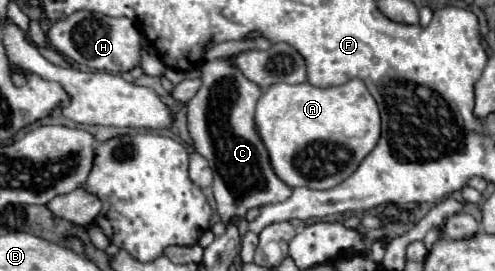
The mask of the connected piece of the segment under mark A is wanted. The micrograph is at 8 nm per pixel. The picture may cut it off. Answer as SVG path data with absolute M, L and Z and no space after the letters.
M355 78L343 86L335 88L317 88L309 82L305 84L273 84L263 90L257 110L255 110L255 124L257 130L269 150L269 158L277 176L289 184L291 188L307 186L313 190L325 190L341 184L341 180L349 178L361 160L375 148L381 136L381 114L379 106L369 94L363 80Z

